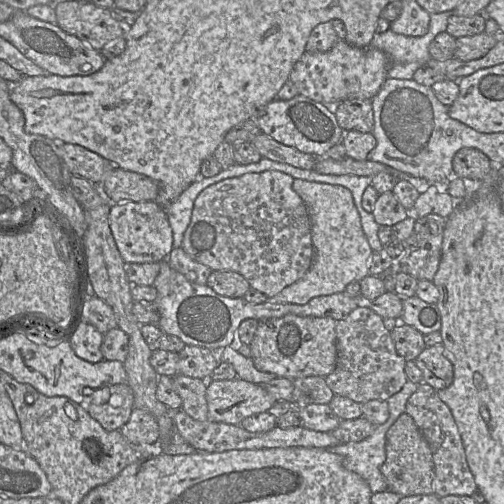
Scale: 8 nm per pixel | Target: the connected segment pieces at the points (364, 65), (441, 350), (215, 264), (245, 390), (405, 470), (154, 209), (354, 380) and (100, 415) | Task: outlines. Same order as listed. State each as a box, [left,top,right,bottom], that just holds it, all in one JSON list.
[[289,40,389,106],[415,344,454,390],[181,170,314,299],[207,380,277,425],[381,413,434,497],[109,201,173,263],[325,300,408,403],[79,383,134,431]]

